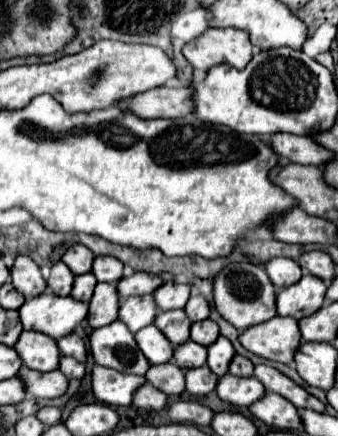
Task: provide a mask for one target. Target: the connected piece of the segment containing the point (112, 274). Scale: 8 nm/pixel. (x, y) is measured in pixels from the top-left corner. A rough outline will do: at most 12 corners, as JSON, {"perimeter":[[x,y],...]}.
{"perimeter":[[97,256],[93,274],[99,282],[117,284],[123,262],[113,256]]}

